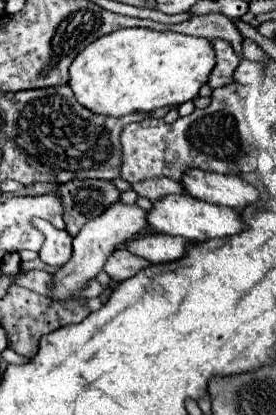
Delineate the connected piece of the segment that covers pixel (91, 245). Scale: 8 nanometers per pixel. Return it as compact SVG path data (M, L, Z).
M118 201L118 203L110 205L110 209L106 209L106 213L102 213L102 217L90 219L80 229L80 233L74 237L74 253L72 253L70 261L54 273L54 289L52 289L54 295L58 299L70 299L74 293L78 293L86 281L90 281L92 277L96 277L102 271L104 261L120 245L120 241L140 233L144 227L146 227L146 211L142 207L138 207L136 203L126 205L126 203Z

